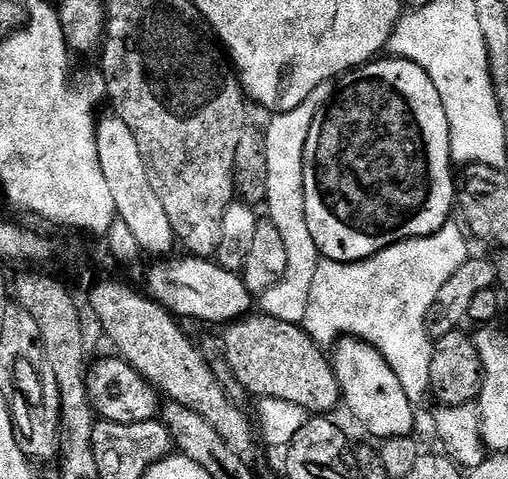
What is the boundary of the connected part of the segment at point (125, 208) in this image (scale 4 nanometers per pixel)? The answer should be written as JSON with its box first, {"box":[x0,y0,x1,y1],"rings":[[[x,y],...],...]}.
{"box":[98,139,174,257],"rings":[[[104,139],[104,151],[98,151],[98,157],[101,157],[101,155],[104,155],[102,173],[106,173],[108,178],[106,191],[109,196],[112,194],[112,202],[110,199],[110,203],[114,208],[115,214],[126,221],[130,227],[130,232],[140,246],[141,252],[147,253],[149,251],[150,254],[156,255],[152,257],[167,256],[171,252],[168,250],[171,249],[172,243],[174,244],[170,217],[166,217],[166,209],[162,209],[162,201],[158,201],[158,193],[154,193],[154,189],[150,185],[148,170],[138,145],[134,147],[108,147],[108,139]]]}

